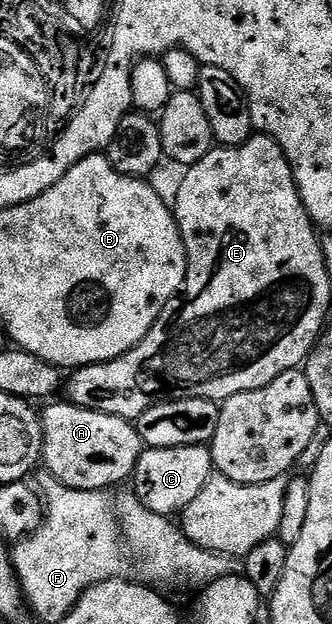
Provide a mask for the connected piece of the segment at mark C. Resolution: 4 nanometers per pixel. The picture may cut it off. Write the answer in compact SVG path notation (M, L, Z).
M188 445L187 447L142 448L139 463L131 478L132 492L147 507L159 515L172 518L181 514L192 503L199 491L207 487L210 477L214 476L213 450L209 445Z

